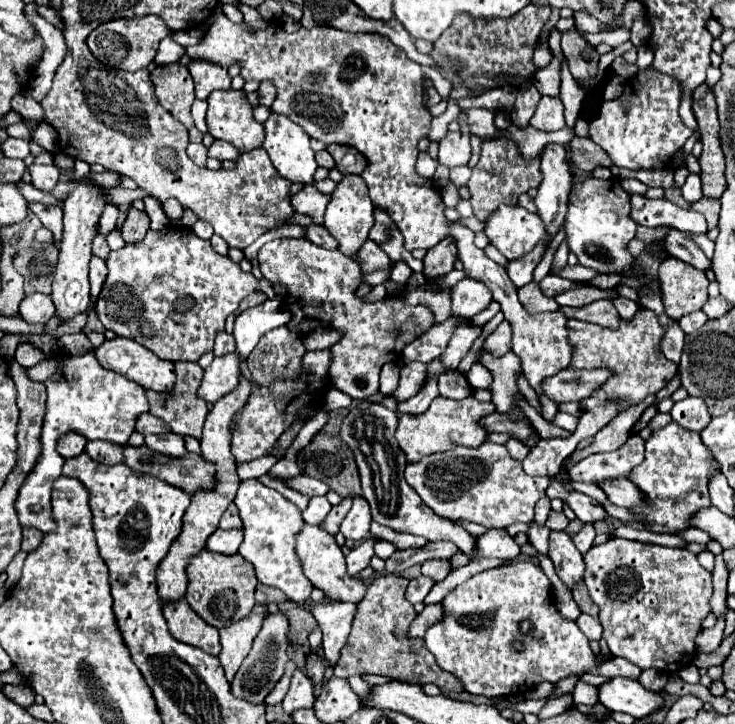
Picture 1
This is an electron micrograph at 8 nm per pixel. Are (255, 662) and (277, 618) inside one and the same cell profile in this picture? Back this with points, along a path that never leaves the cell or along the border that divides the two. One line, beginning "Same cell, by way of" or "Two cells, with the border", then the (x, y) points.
Same cell, by way of (266, 640)

